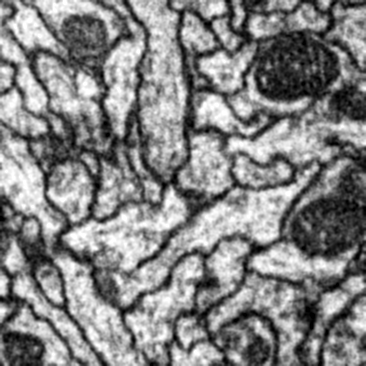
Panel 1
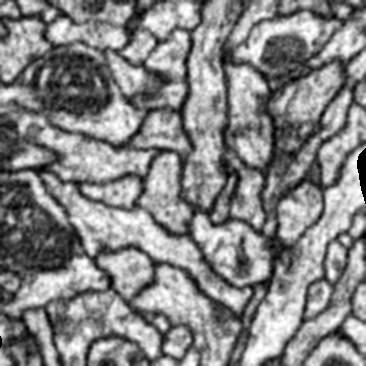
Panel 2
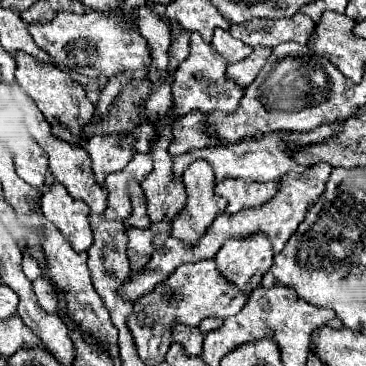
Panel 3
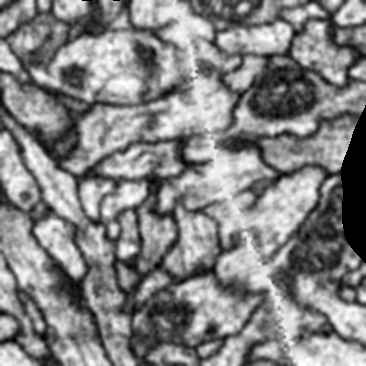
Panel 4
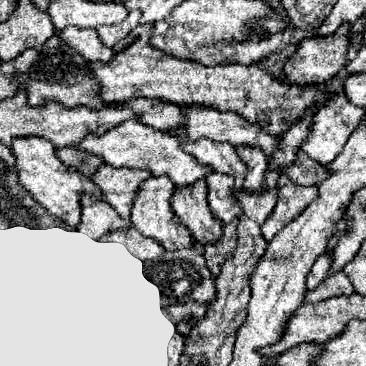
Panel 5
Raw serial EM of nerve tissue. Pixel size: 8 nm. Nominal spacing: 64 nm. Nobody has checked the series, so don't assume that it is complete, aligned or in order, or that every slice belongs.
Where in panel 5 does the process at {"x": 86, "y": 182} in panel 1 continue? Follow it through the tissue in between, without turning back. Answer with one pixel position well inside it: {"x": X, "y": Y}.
{"x": 292, "y": 201}

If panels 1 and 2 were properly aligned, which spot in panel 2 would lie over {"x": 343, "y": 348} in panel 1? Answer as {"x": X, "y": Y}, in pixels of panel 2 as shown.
{"x": 21, "y": 363}

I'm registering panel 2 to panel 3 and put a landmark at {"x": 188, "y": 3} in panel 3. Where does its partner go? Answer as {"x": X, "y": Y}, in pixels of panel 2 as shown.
{"x": 177, "y": 3}

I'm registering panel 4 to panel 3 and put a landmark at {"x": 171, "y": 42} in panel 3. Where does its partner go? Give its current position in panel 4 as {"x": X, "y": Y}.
{"x": 160, "y": 64}

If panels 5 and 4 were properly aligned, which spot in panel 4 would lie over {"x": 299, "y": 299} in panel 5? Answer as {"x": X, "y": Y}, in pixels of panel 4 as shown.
{"x": 51, "y": 339}

